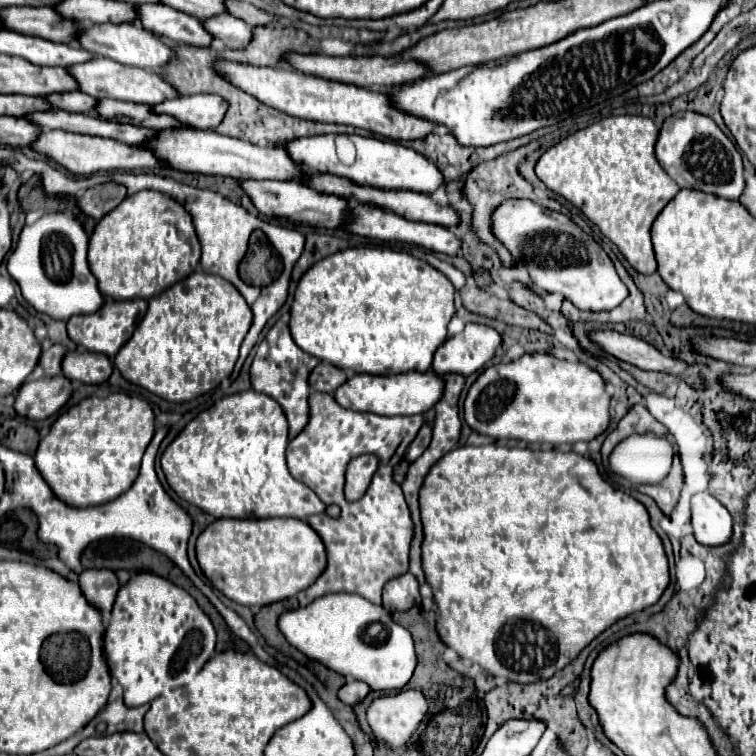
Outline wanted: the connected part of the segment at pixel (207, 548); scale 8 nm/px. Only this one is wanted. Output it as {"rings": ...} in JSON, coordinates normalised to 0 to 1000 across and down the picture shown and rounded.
{"rings":[[[291,685],[259,717],[259,738],[280,770],[304,794],[333,802],[360,799],[413,775],[431,749],[431,725],[418,701],[394,685]]]}

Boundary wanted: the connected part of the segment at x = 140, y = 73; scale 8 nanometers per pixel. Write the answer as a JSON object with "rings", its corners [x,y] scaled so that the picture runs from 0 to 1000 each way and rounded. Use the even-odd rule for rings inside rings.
{"rings":[[[122,77],[114,85],[101,85],[90,90],[93,98],[103,106],[106,111],[106,122],[114,122],[124,130],[151,130],[151,132],[167,132],[167,135],[180,135],[180,138],[198,138],[206,140],[222,130],[235,130],[238,124],[230,119],[230,114],[225,114],[217,103],[212,103],[212,98],[201,98],[193,95],[190,90],[177,90],[177,87],[164,87],[156,82],[148,82],[146,77]]]}

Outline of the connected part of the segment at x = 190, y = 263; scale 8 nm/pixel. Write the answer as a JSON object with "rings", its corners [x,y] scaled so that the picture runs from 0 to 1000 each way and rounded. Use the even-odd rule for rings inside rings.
{"rings":[[[204,251],[167,259],[153,278],[127,296],[119,312],[119,357],[130,370],[132,386],[148,397],[196,397],[254,362],[262,347],[265,320],[251,283],[238,267]]]}

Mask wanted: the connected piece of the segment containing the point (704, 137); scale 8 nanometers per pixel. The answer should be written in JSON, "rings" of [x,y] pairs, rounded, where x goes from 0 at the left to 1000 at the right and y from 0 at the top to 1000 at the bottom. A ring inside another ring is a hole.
{"rings":[[[899,148],[894,153],[886,153],[876,164],[873,185],[868,188],[868,209],[878,220],[884,233],[889,233],[899,243],[899,249],[918,249],[918,251],[926,251],[934,257],[947,257],[960,265],[976,265],[984,251],[981,206],[979,206],[976,196],[960,183],[960,177],[947,167],[947,161],[937,153],[929,153],[921,148]]]}

